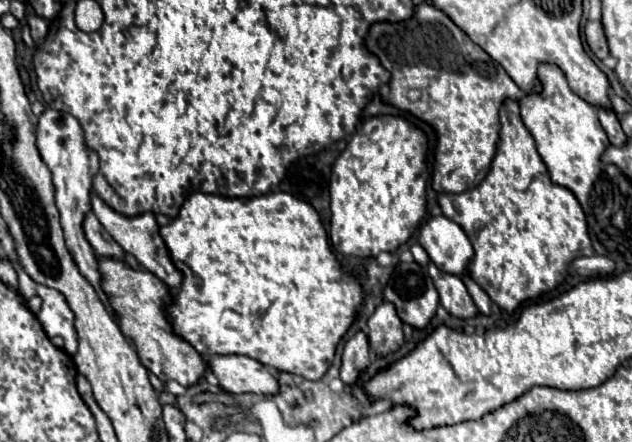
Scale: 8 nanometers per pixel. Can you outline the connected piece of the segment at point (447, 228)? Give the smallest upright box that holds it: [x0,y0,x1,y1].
[419,215,473,275]

